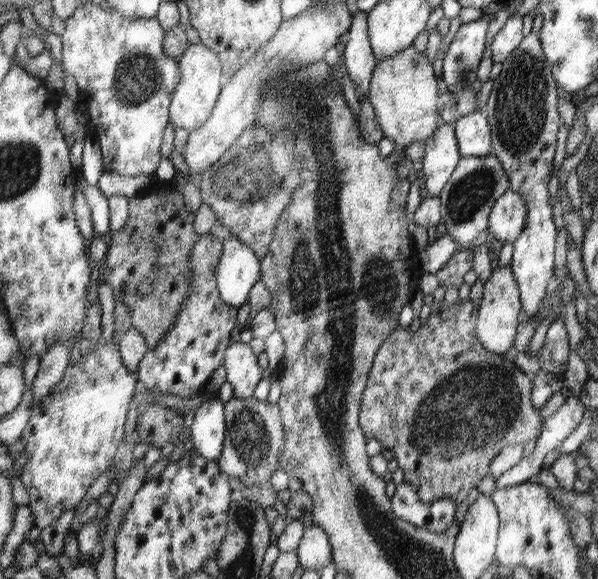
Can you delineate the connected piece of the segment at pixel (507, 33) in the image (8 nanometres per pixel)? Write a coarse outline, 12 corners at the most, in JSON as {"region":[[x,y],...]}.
{"region":[[511,16],[491,42],[493,63],[503,63],[524,40],[524,21]]}

